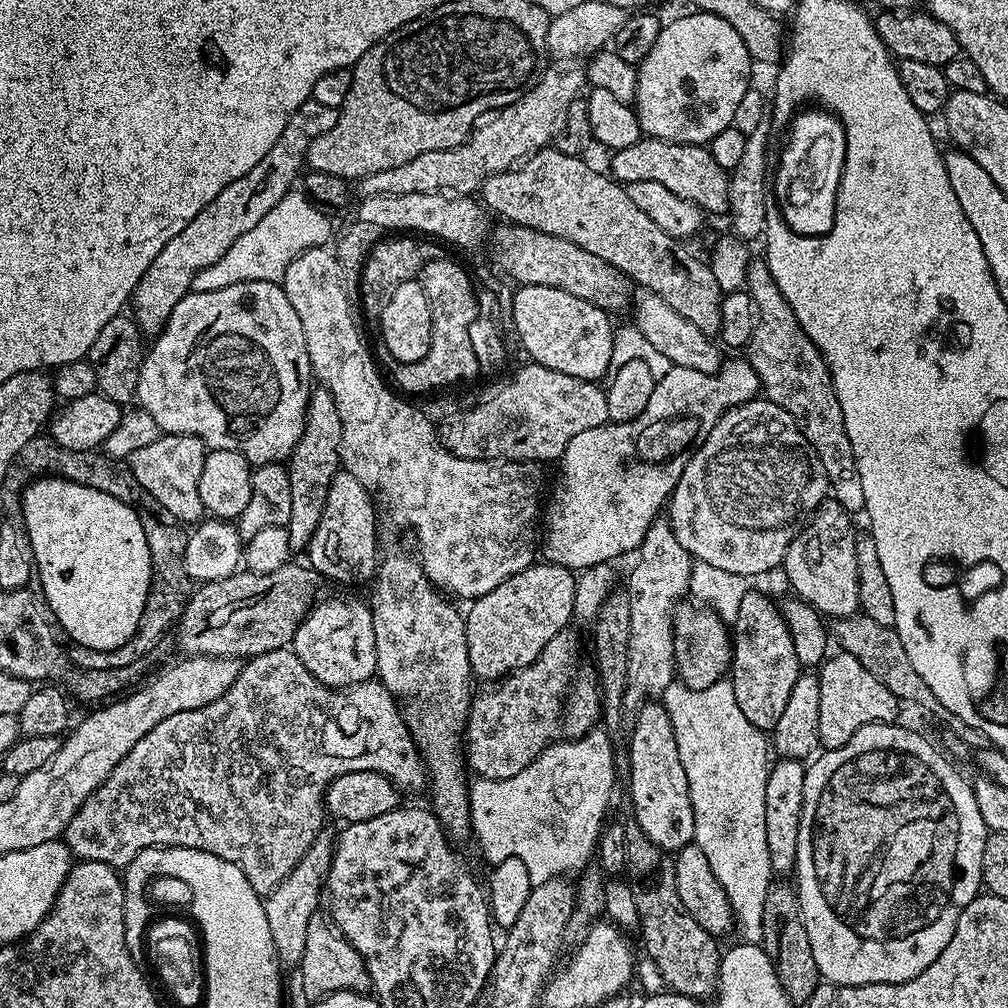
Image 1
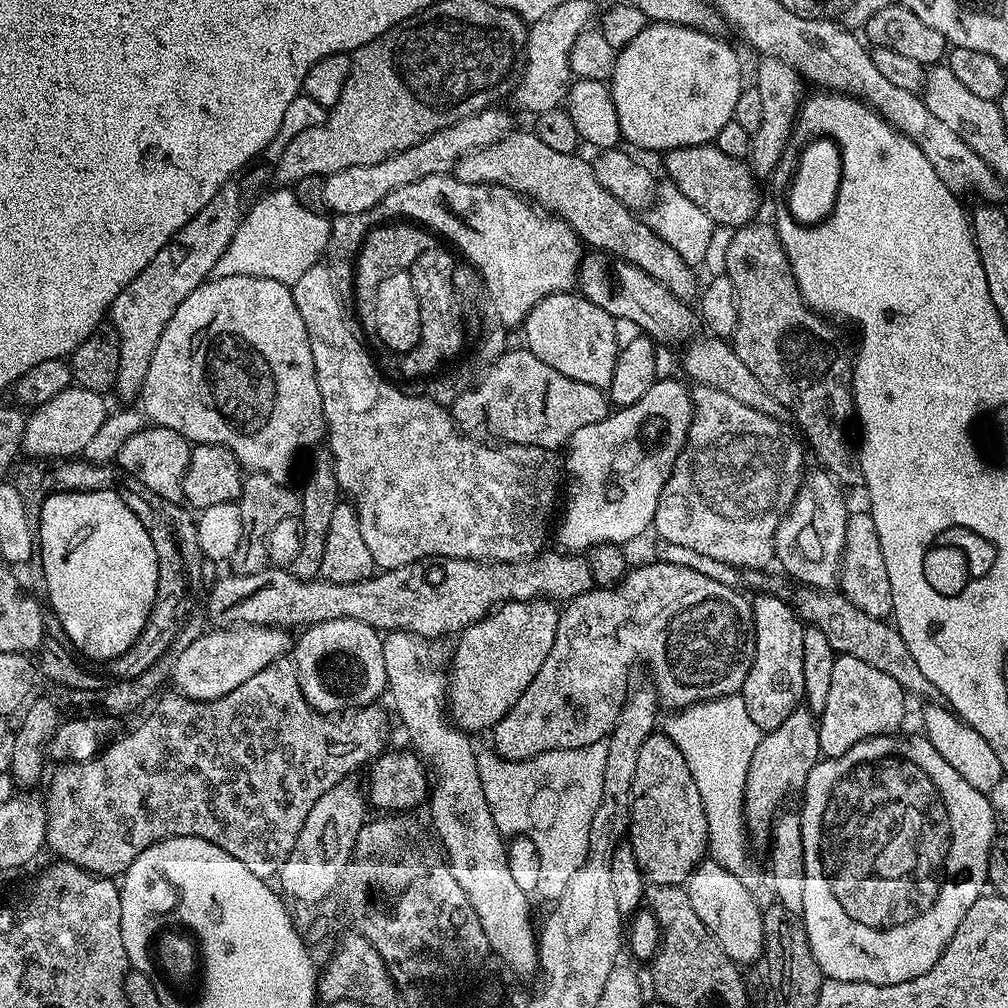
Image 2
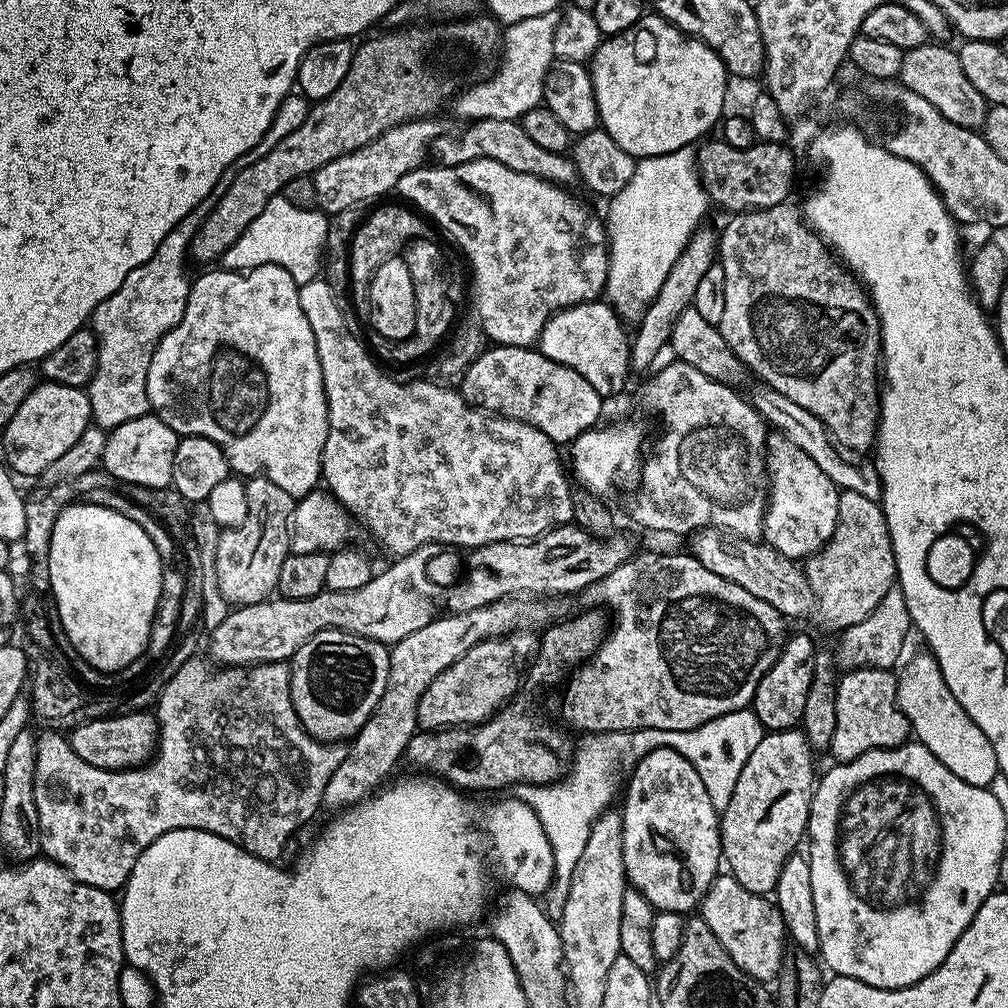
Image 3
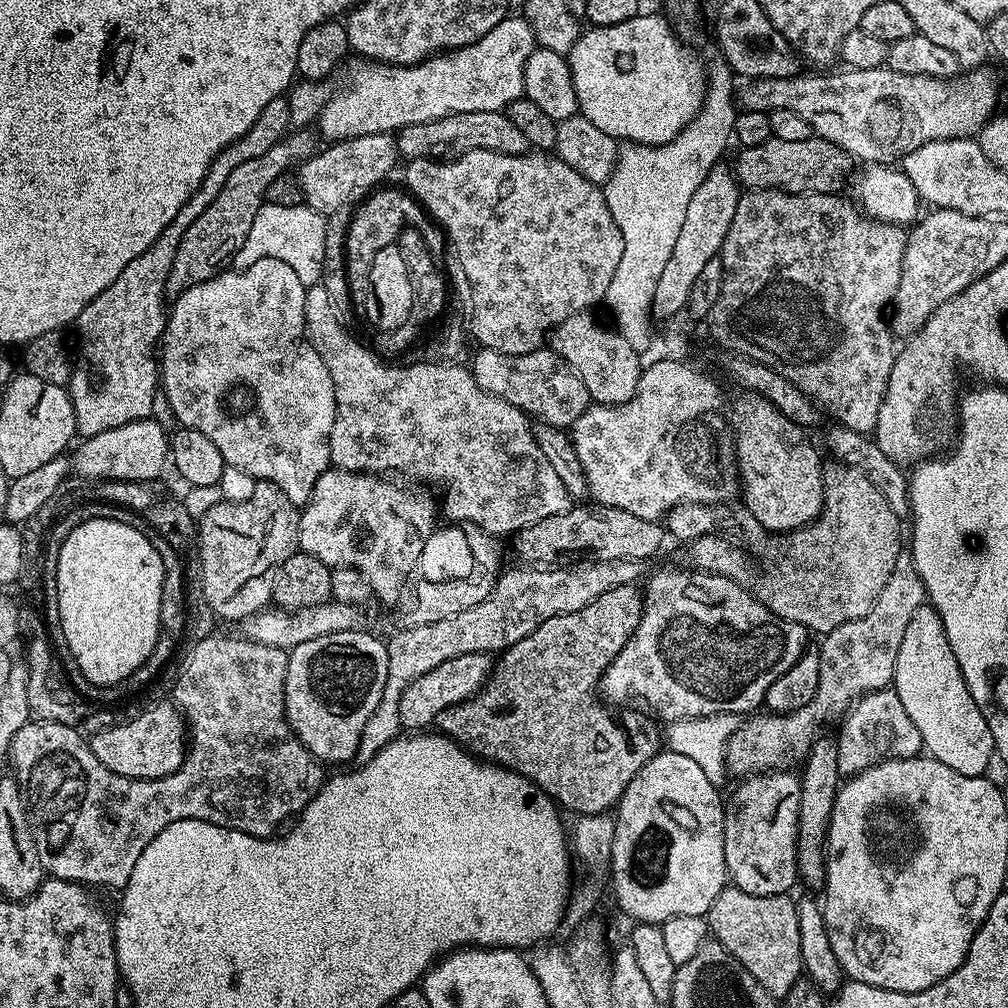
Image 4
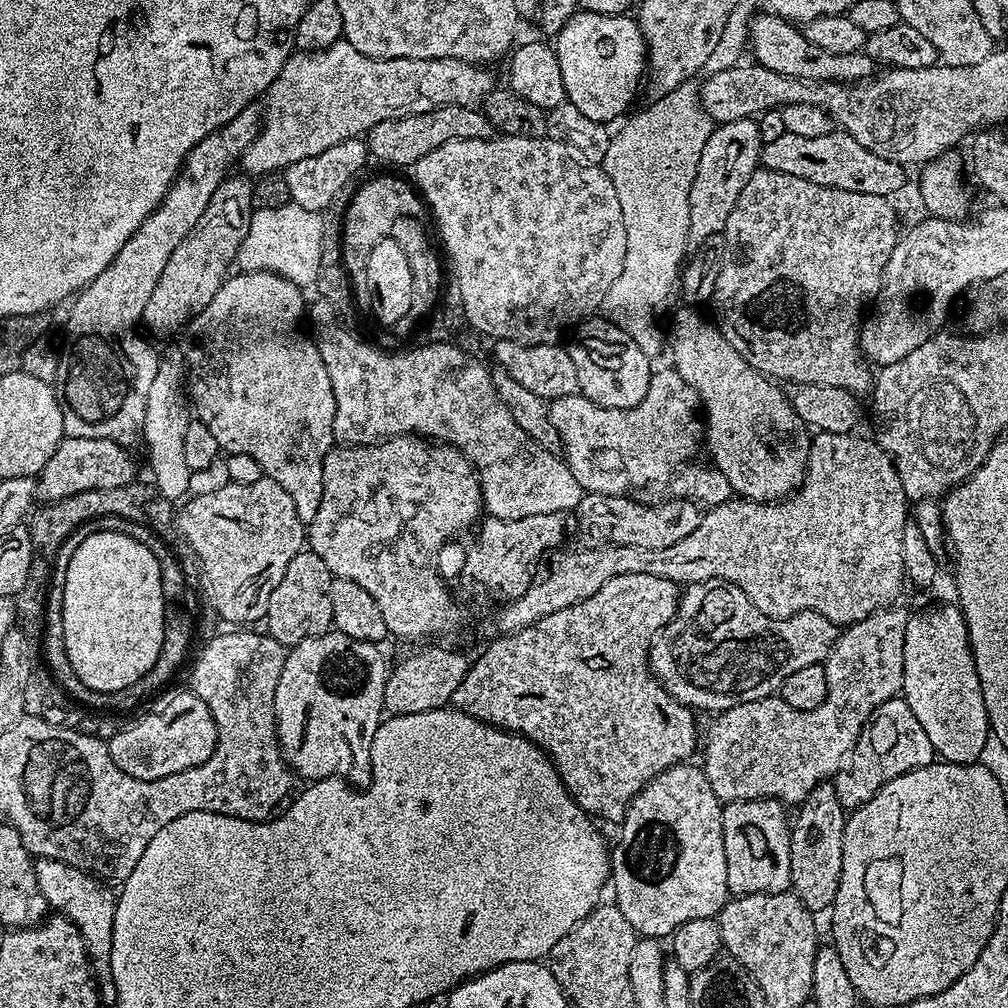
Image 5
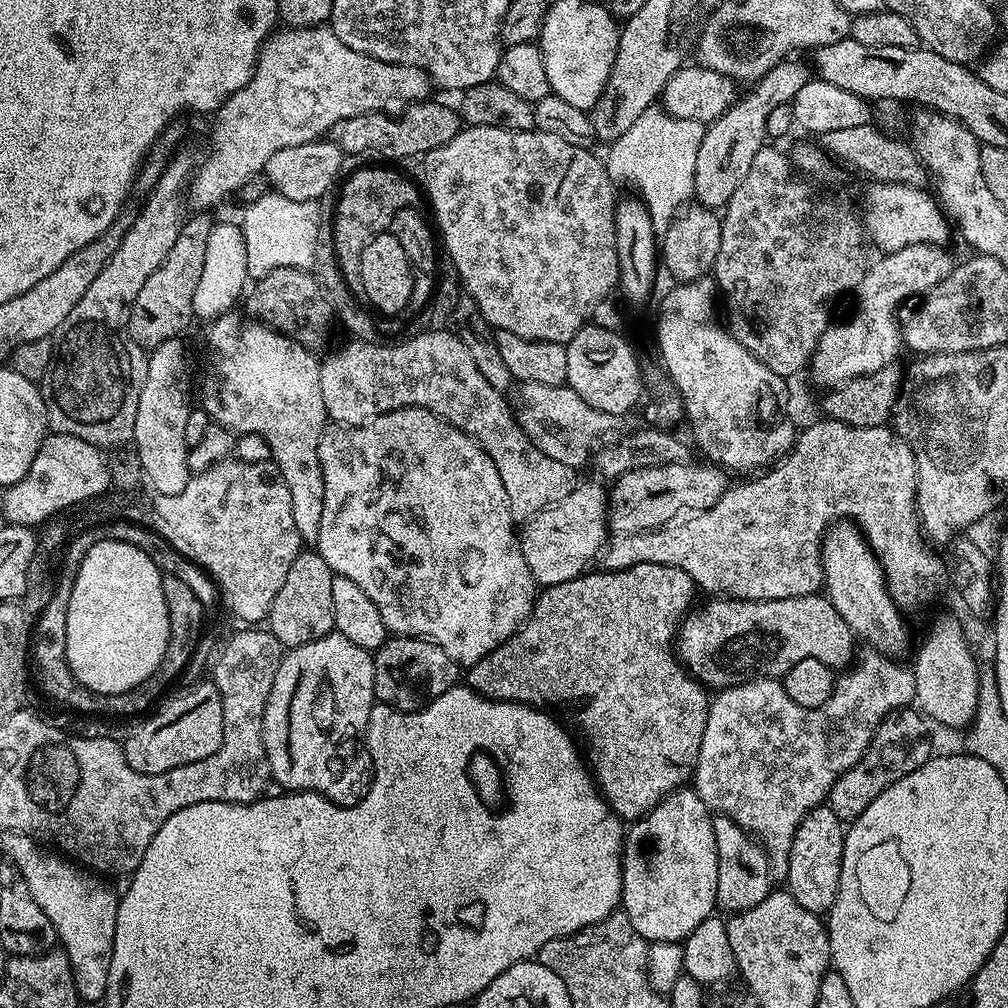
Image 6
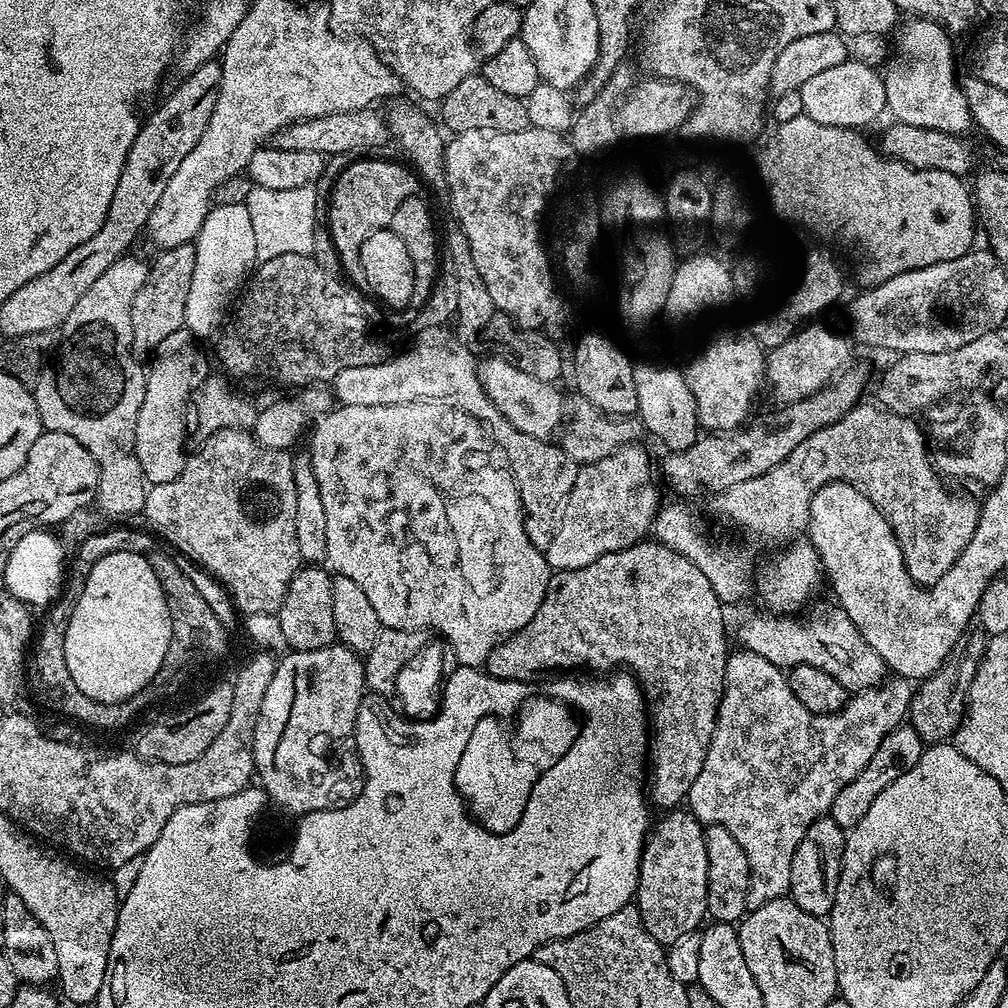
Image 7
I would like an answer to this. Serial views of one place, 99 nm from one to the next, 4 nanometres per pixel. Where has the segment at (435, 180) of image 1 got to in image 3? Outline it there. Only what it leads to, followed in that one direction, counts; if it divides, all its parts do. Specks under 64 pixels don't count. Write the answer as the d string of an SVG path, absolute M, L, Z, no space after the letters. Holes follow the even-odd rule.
M440 118L407 120L404 124L386 130L374 142L354 150L350 154L342 154L334 158L334 162L326 162L312 176L317 190L319 211L331 214L338 210L346 210L346 206L355 204L367 205L368 200L379 201L388 191L395 189L400 183L402 174L410 174L410 170L421 167L429 159L434 138L449 131L450 124Z

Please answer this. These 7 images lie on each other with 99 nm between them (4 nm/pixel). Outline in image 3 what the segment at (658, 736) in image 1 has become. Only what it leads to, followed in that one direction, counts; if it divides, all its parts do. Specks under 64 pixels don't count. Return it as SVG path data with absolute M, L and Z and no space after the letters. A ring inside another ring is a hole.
M653 748L645 751L644 756L636 764L636 769L632 772L632 777L628 780L628 793L624 796L624 805L622 811L624 818L622 820L622 862L624 863L624 877L628 879L629 885L637 888L649 902L653 909L662 912L679 912L681 914L691 913L699 909L700 901L708 893L708 887L716 881L718 873L722 868L722 853L720 850L720 818L714 802L710 802L710 794L706 794L706 786L702 786L702 778L698 778L698 770L682 758L673 748Z

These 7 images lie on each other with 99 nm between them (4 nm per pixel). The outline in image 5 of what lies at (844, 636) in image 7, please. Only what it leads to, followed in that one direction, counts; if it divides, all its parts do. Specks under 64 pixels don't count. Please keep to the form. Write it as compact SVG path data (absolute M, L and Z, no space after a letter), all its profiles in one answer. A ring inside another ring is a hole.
M700 580L681 591L672 621L652 640L648 662L656 679L671 696L678 698L678 702L701 713L719 714L742 702L768 700L771 692L772 695L779 693L782 682L786 682L794 670L827 661L837 635L837 625L822 614L798 612L784 620L776 620L762 614L738 586L725 580Z

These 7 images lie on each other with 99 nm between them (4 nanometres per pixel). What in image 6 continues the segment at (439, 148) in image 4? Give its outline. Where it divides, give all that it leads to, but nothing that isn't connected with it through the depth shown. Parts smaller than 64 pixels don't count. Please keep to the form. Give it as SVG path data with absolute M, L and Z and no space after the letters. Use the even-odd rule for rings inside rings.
M429 98L421 100L419 104L409 104L399 114L371 112L346 118L331 128L330 138L349 157L365 156L368 162L396 162L392 160L423 157L425 152L450 142L461 127L460 113L453 105L451 108L448 104L439 104L435 98Z

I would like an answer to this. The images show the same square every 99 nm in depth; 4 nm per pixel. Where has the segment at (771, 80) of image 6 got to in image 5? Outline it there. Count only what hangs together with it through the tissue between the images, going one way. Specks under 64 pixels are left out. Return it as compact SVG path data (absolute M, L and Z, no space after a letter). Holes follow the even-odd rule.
M755 119L735 120L725 124L716 124L710 138L706 138L706 146L702 146L702 158L698 158L698 170L694 174L694 186L690 186L690 230L689 237L693 241L703 242L711 236L719 236L726 226L726 218L730 218L730 210L734 210L734 202L738 202L738 194L746 187L746 182L761 167L760 135Z

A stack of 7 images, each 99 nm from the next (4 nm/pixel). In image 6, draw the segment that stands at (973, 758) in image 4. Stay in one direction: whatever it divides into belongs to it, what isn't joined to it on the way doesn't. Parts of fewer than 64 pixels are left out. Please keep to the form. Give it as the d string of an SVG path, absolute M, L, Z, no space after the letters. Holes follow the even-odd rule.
M950 616L938 619L921 642L912 661L919 709L931 720L963 729L974 718L979 694L979 661L976 662L961 624Z

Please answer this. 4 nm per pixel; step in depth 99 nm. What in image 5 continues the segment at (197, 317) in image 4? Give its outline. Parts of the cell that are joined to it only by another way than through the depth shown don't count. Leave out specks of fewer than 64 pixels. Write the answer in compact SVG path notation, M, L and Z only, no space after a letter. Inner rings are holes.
M241 272L229 275L220 289L206 302L206 306L196 316L192 317L186 325L188 332L188 356L186 352L186 368L190 373L190 383L186 392L190 397L190 408L195 419L210 426L210 434L218 438L218 446L228 454L246 454L253 456L258 462L261 473L269 476L290 498L294 498L294 510L298 510L298 518L306 526L312 523L314 514L318 514L318 506L322 506L322 466L328 453L328 449L333 447L334 437L332 427L334 426L334 386L330 386L330 374L326 374L326 366L322 366L322 358L318 354L315 343L311 339L304 337L304 332L300 329L300 316L305 315L306 300L305 293L294 282L282 278L273 272Z

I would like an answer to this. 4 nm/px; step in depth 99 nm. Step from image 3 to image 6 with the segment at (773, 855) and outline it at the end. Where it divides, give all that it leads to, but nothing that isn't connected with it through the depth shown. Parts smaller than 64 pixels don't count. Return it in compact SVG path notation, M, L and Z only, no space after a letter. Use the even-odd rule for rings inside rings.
M713 815L714 846L718 846L718 894L717 905L725 908L725 913L735 914L742 910L750 910L750 906L758 906L762 898L773 891L774 877L771 868L768 867L768 855L764 852L764 845L757 842L738 822L734 822L729 816Z

